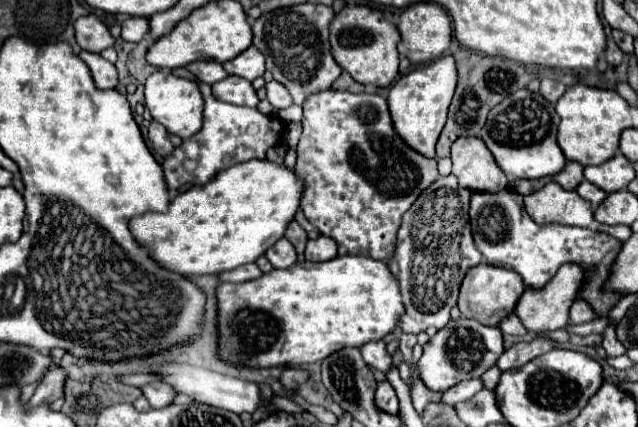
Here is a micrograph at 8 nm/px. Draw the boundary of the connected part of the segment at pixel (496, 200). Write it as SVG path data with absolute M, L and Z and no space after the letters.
M500 191L500 193L472 193L470 199L470 225L472 235L478 251L484 255L486 263L516 271L528 287L542 287L546 285L564 263L578 263L584 269L596 265L596 275L582 287L582 295L594 307L598 315L608 315L608 311L618 303L620 295L606 293L602 289L604 279L610 275L610 267L620 251L622 243L616 241L608 233L598 233L594 229L584 227L566 227L566 225L538 225L534 223L528 213L524 211L522 195L514 191Z

